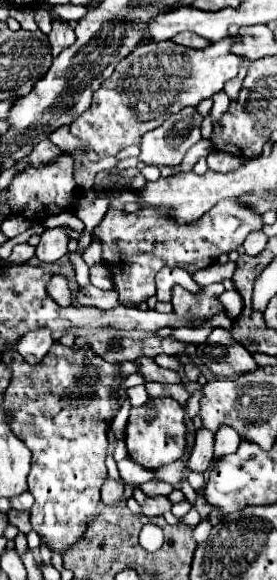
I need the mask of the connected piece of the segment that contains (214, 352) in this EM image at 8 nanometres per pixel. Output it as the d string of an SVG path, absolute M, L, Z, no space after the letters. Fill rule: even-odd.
M216 328L210 338L196 348L196 354L208 370L218 376L240 376L258 368L254 356L224 328Z

